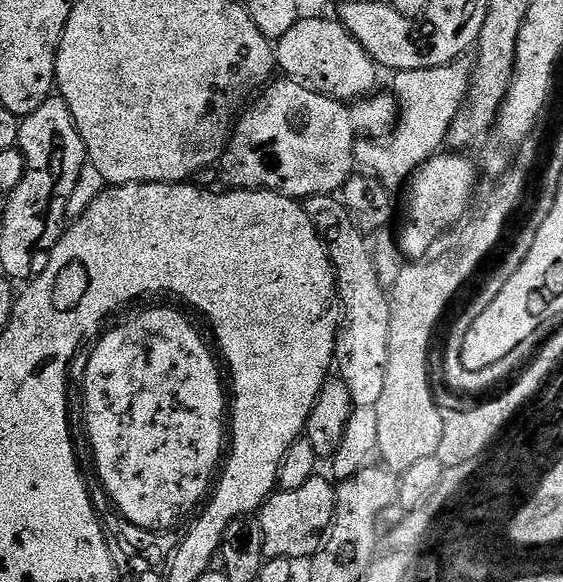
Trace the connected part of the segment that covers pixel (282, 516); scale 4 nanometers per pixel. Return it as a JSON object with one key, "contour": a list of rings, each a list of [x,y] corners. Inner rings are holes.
{"contour":[[[316,477],[305,481],[301,489],[276,490],[269,496],[257,515],[261,533],[265,533],[267,559],[294,561],[316,555],[318,551],[323,550],[331,523],[335,519],[335,487],[332,480],[327,479]]]}

